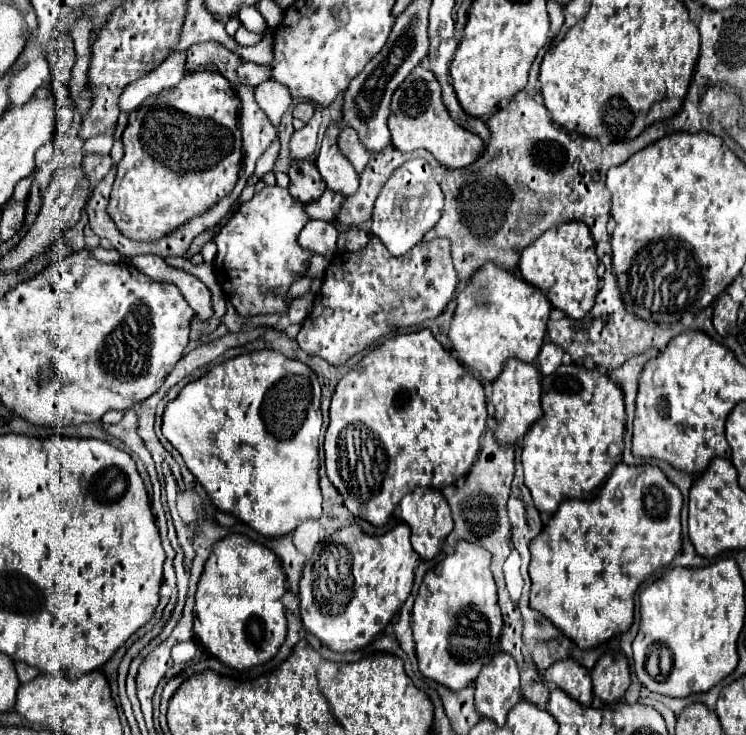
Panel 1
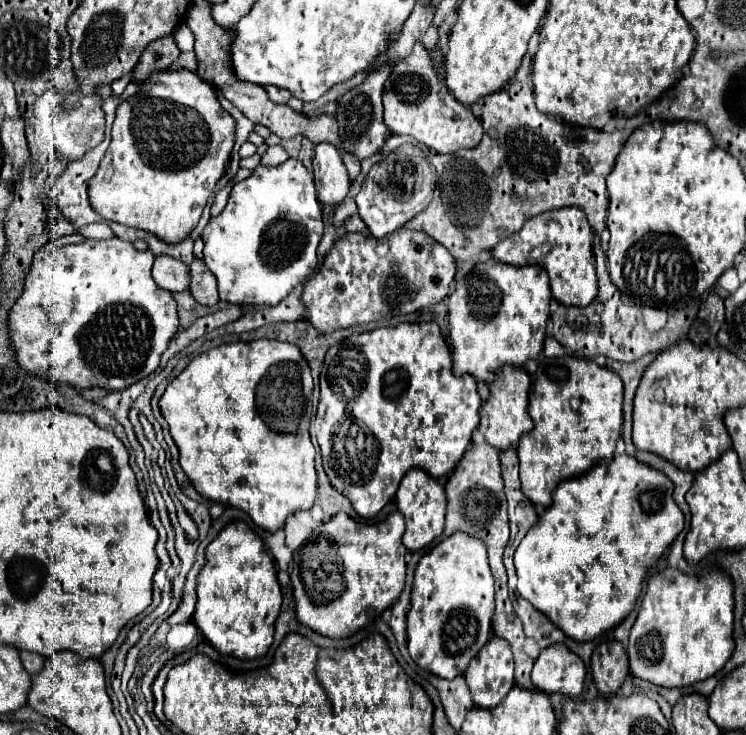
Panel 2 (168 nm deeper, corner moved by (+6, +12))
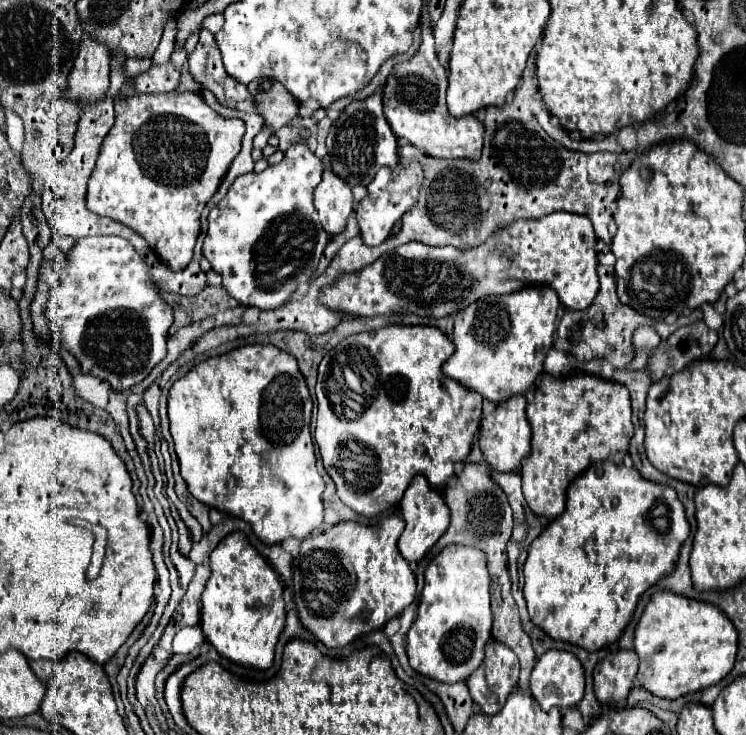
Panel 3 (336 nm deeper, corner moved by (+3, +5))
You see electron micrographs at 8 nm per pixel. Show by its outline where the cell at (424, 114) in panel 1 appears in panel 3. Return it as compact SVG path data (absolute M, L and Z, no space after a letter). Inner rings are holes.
M428 1L422 3L422 43L410 61L396 63L384 85L384 115L396 137L406 139L410 145L422 149L430 157L438 159L478 159L484 143L484 125L474 115L460 119L452 117L446 107L446 69L438 63L434 51L434 35L428 13Z

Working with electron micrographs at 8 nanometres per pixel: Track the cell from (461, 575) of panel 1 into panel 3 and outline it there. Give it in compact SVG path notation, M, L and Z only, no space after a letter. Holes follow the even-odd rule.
M466 545L444 547L426 569L418 617L406 635L412 669L442 683L466 681L484 661L490 629L490 575L484 551Z

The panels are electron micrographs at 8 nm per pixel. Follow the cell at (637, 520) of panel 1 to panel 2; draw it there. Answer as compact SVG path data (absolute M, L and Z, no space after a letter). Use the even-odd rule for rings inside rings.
M617 454L609 464L607 462L595 464L589 472L585 472L573 480L565 480L557 486L557 490L553 494L551 508L547 508L547 512L525 534L525 540L521 540L521 544L515 550L515 568L517 568L517 576L519 576L517 590L519 590L521 598L529 600L539 612L545 612L545 616L549 616L549 620L553 620L553 624L557 624L557 628L561 628L561 632L565 632L567 638L571 638L575 642L589 642L589 640L601 636L603 632L615 628L617 624L621 624L623 618L633 610L635 600L641 594L647 568L651 568L661 558L665 548L669 548L673 544L673 540L679 536L679 532L683 528L685 528L685 516L683 516L681 508L677 506L677 502L673 500L673 482L663 472L653 470L647 464L637 462L633 456Z

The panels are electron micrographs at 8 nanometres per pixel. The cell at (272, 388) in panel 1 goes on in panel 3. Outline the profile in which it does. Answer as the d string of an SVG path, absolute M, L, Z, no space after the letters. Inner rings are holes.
M256 343L256 345L246 345L242 349L234 349L230 353L210 357L196 365L192 371L188 371L184 377L180 377L168 395L168 417L170 417L170 433L174 439L176 455L180 459L180 473L188 485L188 491L192 493L194 499L200 503L214 507L218 511L236 515L244 521L248 521L254 529L254 533L264 541L264 543L282 543L288 537L298 537L304 539L308 537L314 529L320 527L322 523L322 491L324 491L324 481L316 469L316 453L310 437L310 415L312 415L312 401L310 401L310 391L306 385L304 375L298 369L298 361L294 355L288 351L282 351L270 343Z

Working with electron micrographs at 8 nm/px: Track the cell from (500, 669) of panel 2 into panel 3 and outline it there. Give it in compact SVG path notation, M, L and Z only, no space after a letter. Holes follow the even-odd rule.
M490 641L484 663L466 681L480 711L494 715L504 707L506 697L518 683L518 671L520 665L514 651L498 641Z

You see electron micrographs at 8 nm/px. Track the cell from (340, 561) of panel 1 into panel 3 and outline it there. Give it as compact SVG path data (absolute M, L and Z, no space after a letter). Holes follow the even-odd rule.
M390 515L378 525L342 521L332 529L302 541L300 555L294 557L294 603L300 623L326 647L344 647L364 633L382 629L386 621L398 617L402 609L412 603L416 595L416 577L396 547L402 531L404 519Z

